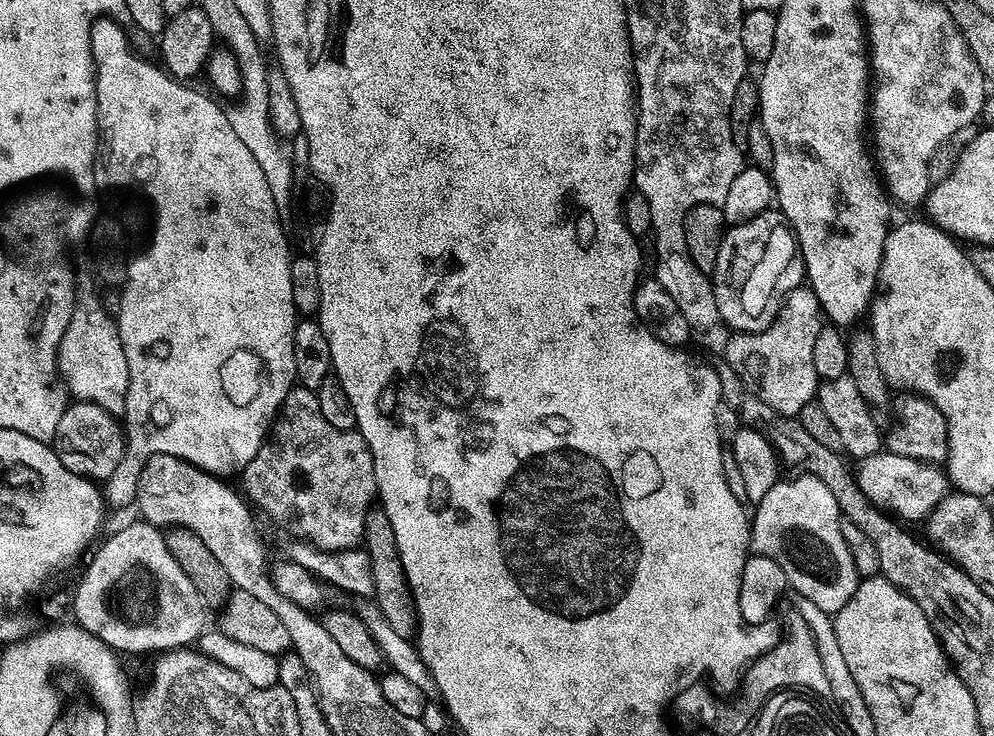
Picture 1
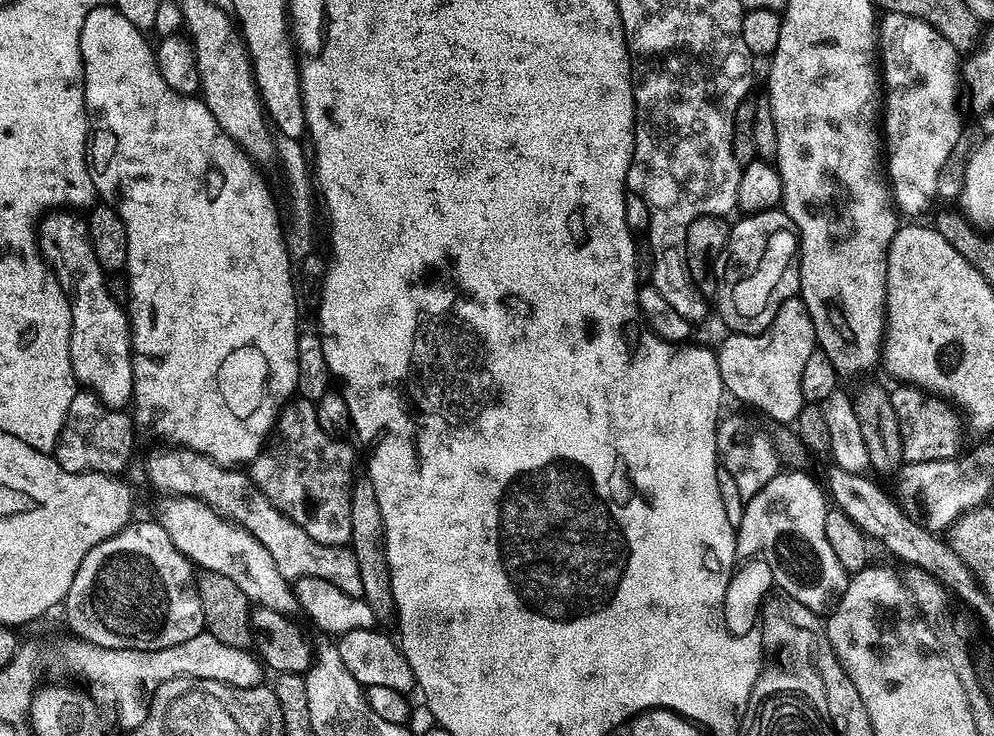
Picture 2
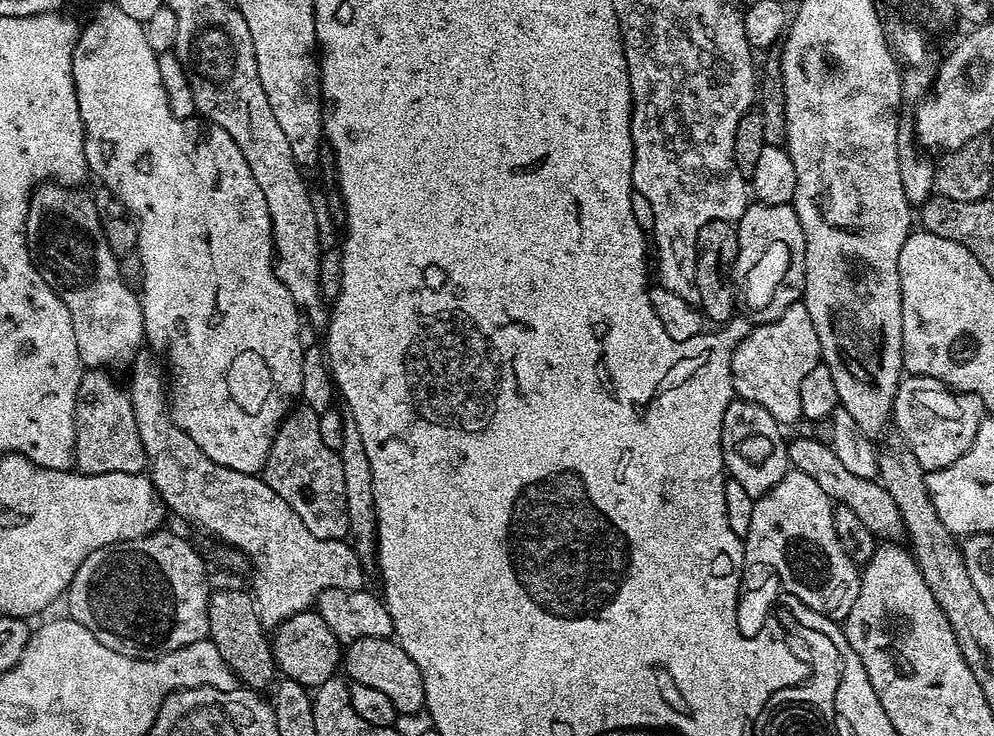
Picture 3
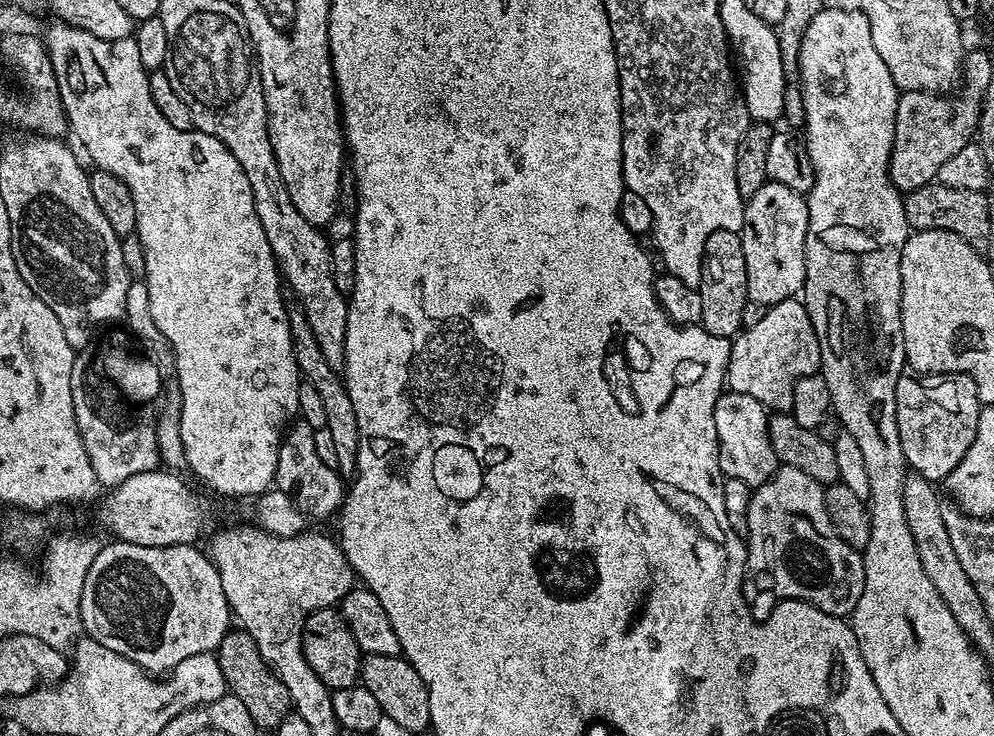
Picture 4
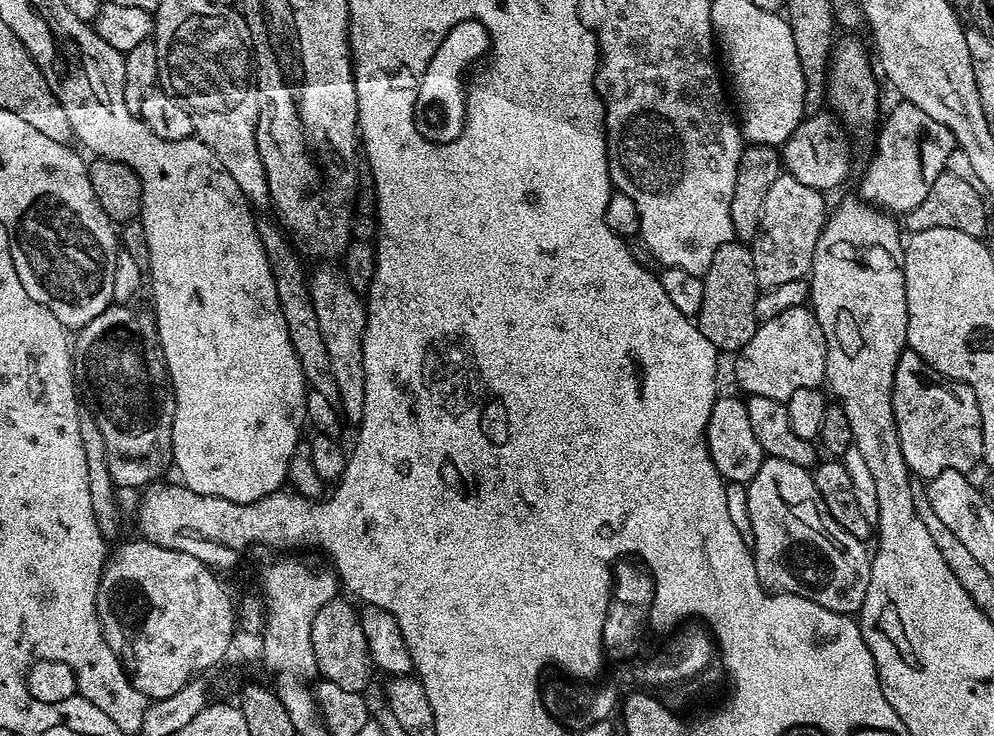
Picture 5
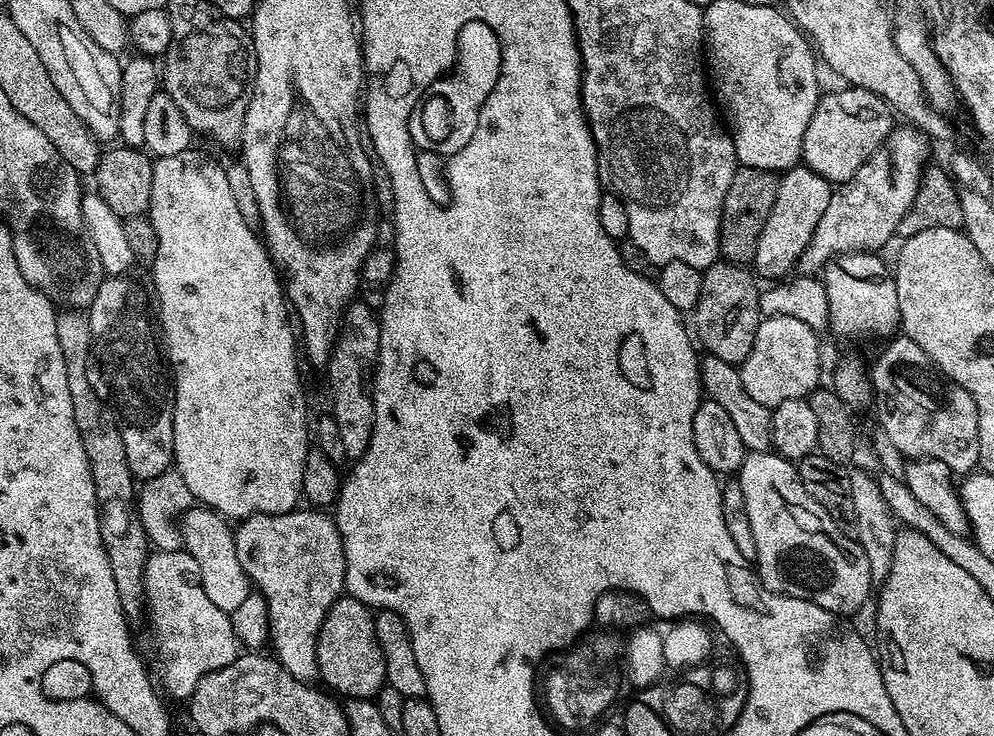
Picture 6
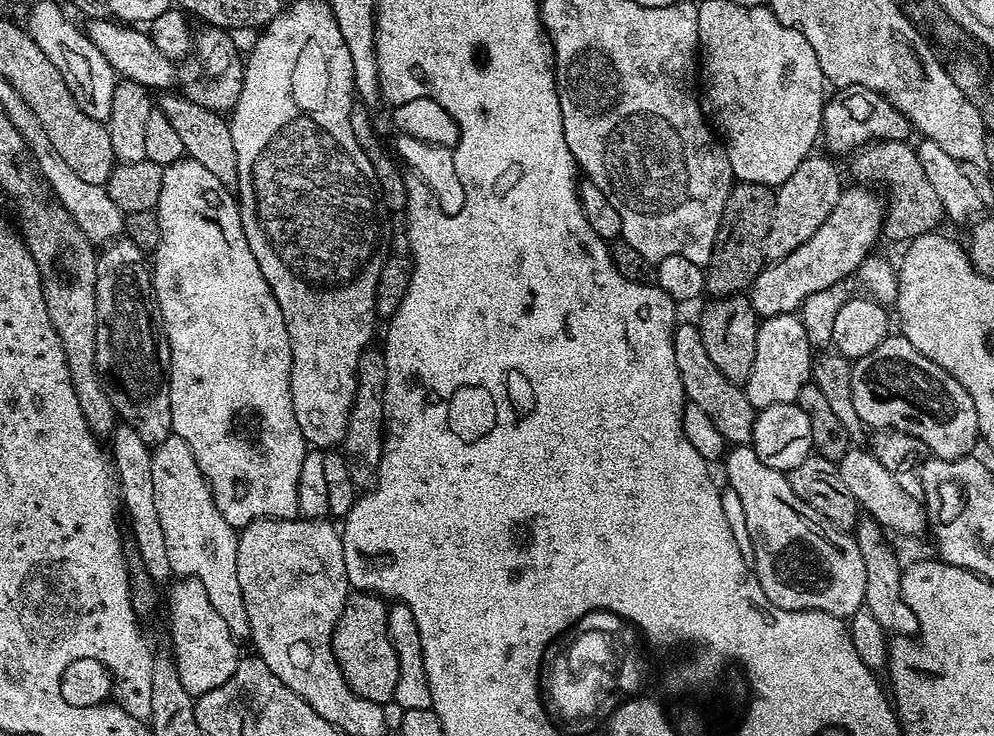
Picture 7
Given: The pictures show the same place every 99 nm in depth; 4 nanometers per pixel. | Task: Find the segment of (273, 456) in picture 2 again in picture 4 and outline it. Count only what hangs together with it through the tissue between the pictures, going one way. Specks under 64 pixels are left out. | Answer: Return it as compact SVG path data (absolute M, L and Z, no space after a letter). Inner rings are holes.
M303 422L293 423L291 427L287 429L284 439L280 441L278 466L276 467L276 479L274 484L279 491L284 492L295 500L297 508L304 513L305 517L312 518L312 516L317 516L320 520L326 519L327 516L335 517L344 504L344 497L346 495L345 477L341 476L333 465L322 462L322 458L318 458L316 432L309 424Z

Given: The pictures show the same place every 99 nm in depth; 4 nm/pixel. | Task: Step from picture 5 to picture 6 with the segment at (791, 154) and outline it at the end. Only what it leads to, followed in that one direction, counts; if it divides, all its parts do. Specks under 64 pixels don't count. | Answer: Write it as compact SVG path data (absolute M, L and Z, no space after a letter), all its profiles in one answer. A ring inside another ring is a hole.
M841 86L837 92L825 91L820 97L818 106L814 110L814 118L810 118L810 126L806 126L806 138L802 138L802 157L803 167L814 170L822 178L826 178L829 184L835 186L844 184L874 155L888 140L894 127L894 112L889 107L887 101L882 97L876 96L869 89L853 86Z

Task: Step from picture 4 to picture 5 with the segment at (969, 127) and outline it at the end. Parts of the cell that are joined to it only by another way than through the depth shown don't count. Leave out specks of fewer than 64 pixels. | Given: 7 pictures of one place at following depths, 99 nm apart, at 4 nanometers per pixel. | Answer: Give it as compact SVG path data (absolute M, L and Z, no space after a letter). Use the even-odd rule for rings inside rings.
M896 102L887 116L888 113L879 125L876 153L860 180L859 195L889 214L906 214L926 198L934 178L946 170L950 154L957 147L956 139L942 122L934 122L930 114L922 114L913 104Z

